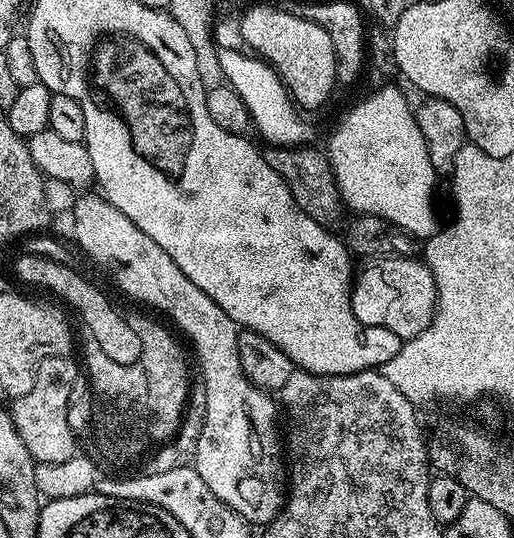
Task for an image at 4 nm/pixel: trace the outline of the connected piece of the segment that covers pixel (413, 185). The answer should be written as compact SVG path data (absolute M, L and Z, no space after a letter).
M366 96L341 120L329 138L326 157L343 203L355 213L384 218L419 240L427 240L438 231L440 222L434 210L434 184L438 173L432 166L427 143L416 120L404 122L404 118L392 118L392 108L386 108L386 102L376 102Z

